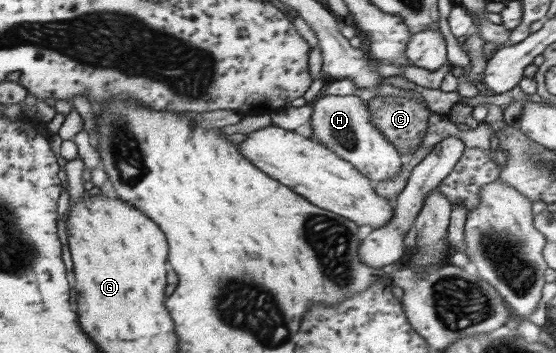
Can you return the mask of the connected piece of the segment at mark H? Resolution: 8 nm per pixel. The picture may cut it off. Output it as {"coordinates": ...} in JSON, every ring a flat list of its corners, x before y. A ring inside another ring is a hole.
{"coordinates":[[322,96,312,106,310,125,316,141,332,148,340,158,352,163,356,170,367,175,374,183,393,179,402,172,402,155,380,132,380,128,372,124,369,102,364,102,359,96]]}

